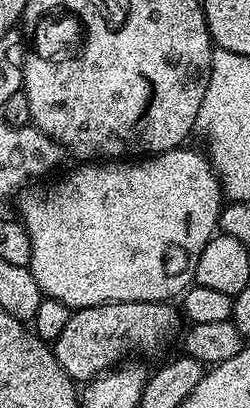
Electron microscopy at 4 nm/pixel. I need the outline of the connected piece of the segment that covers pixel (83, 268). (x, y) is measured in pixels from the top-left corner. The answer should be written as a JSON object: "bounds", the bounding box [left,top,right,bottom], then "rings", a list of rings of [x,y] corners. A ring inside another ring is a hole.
{"bounds":[18,149,222,308],"rings":[[[188,149],[162,152],[139,160],[96,160],[91,164],[80,164],[80,167],[69,178],[64,178],[61,182],[49,181],[47,184],[29,185],[19,195],[20,214],[18,213],[18,218],[24,223],[26,232],[32,241],[30,269],[41,295],[58,300],[69,308],[104,306],[108,302],[168,302],[175,294],[176,297],[183,295],[184,291],[193,285],[198,268],[198,256],[202,256],[206,244],[212,241],[217,233],[222,209],[220,180],[212,168],[212,163],[201,151],[199,154],[196,150]]]}

